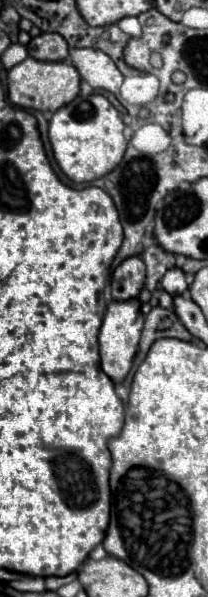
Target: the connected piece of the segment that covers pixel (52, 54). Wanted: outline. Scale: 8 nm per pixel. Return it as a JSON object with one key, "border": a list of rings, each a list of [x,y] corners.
{"border":[[[43,32],[31,38],[31,42],[27,44],[27,50],[29,50],[29,56],[33,56],[35,60],[47,60],[47,62],[59,62],[69,56],[69,46],[65,38],[53,32]]]}

